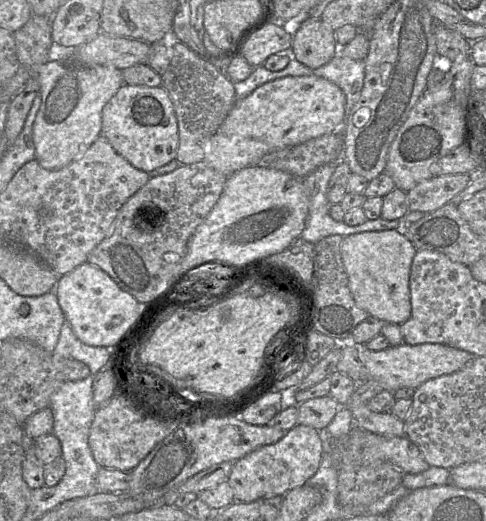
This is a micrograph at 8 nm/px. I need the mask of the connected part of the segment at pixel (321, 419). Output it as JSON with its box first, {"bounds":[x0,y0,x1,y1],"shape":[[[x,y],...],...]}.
{"bounds":[298,395,345,434],"shape":[[[330,395],[313,398],[305,402],[302,402],[301,404],[298,405],[298,424],[313,427],[324,434],[326,427],[333,420],[340,406],[345,406],[345,405],[340,405]]]}

